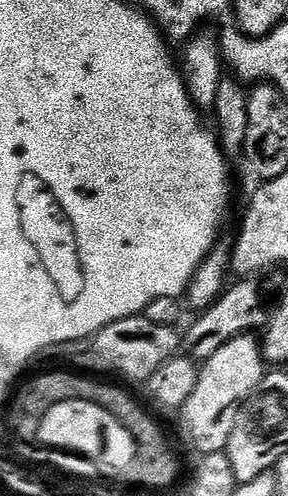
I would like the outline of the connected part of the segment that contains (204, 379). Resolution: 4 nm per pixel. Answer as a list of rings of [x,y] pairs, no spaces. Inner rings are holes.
[[[252,333],[242,334],[223,344],[202,363],[195,390],[185,403],[183,415],[198,448],[204,455],[226,451],[231,431],[242,406],[254,395],[267,371],[260,341]]]

